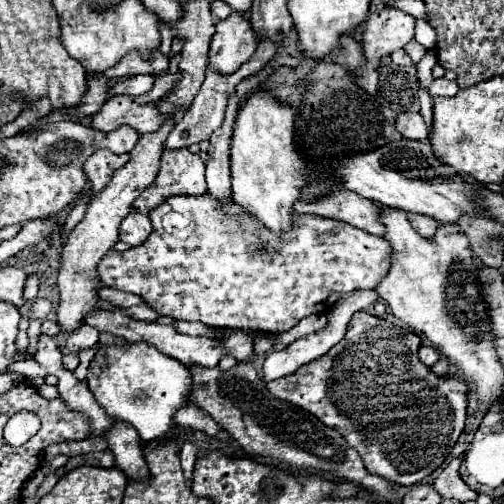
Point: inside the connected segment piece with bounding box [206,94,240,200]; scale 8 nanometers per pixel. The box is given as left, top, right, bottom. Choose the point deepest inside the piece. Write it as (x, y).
(218, 166)

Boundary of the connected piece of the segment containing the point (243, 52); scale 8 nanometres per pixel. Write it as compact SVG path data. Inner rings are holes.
M232 10L226 20L216 24L216 34L210 44L210 66L220 74L230 74L238 70L256 50L258 36L250 26L244 12Z

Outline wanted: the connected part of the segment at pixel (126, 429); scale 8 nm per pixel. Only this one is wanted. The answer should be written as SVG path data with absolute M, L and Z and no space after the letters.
M114 422L104 432L104 438L116 456L116 468L120 468L130 480L144 482L148 478L148 466L136 428L128 422Z

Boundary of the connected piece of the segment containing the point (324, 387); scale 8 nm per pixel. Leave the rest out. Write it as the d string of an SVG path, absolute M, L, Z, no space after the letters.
M356 312L348 324L346 336L328 354L304 364L304 368L294 374L268 382L266 386L270 394L316 414L322 424L336 428L344 438L366 438L368 442L360 442L356 450L360 450L370 474L378 474L398 486L412 486L432 474L450 454L464 430L468 410L468 382L454 376L436 376L420 362L418 348L420 336L412 330L380 320L368 312Z

